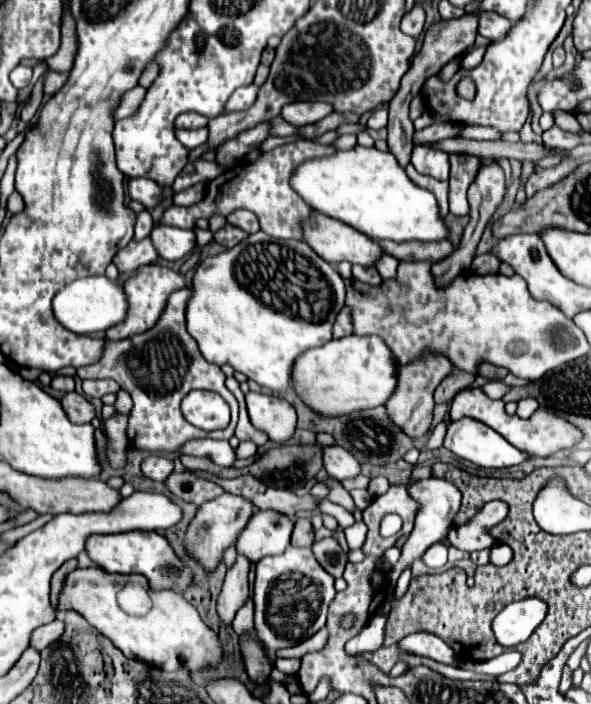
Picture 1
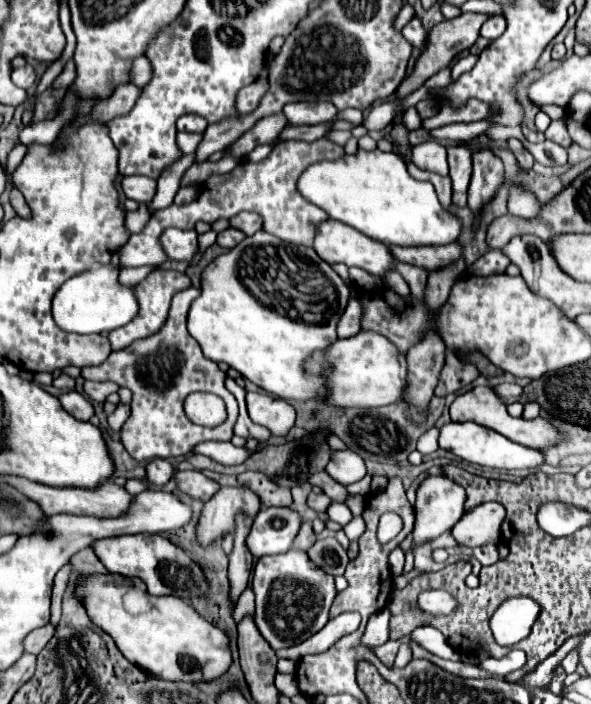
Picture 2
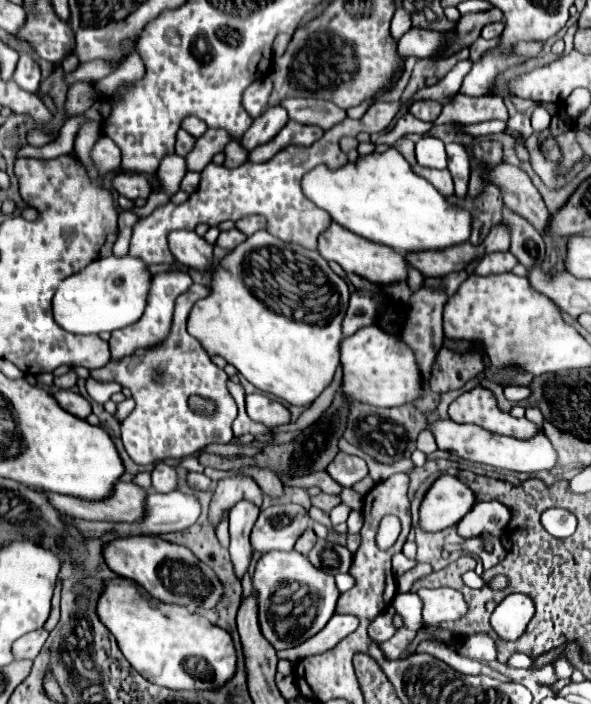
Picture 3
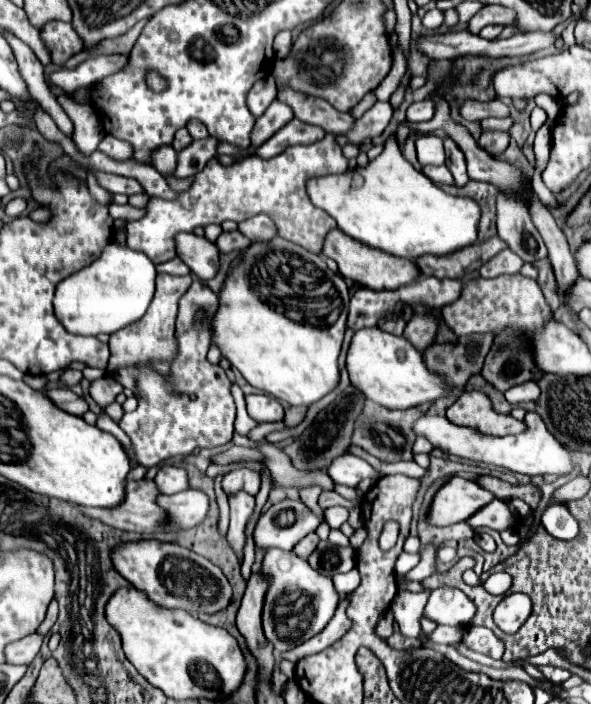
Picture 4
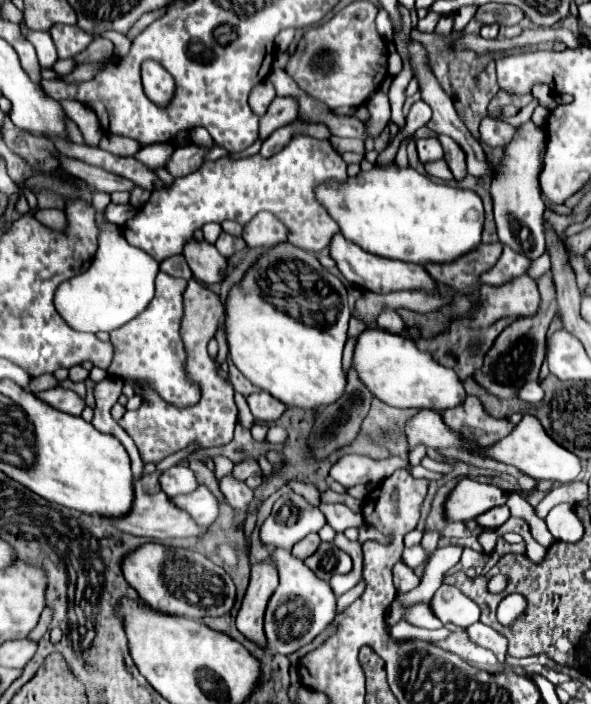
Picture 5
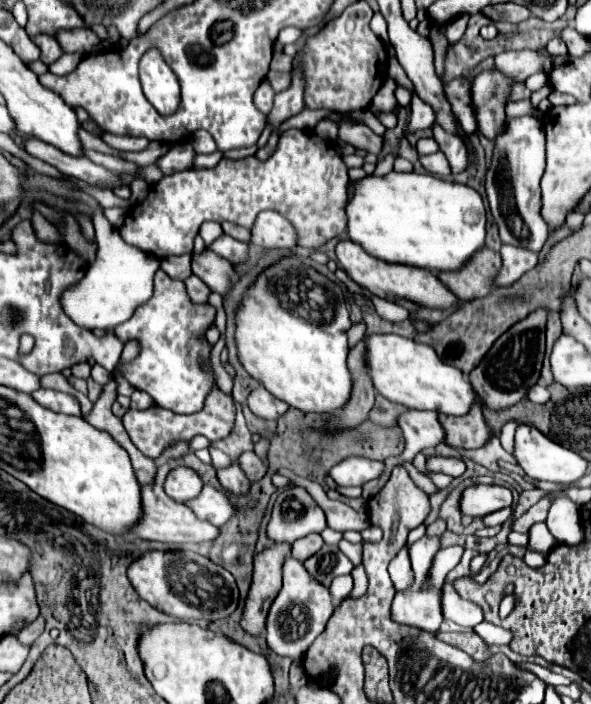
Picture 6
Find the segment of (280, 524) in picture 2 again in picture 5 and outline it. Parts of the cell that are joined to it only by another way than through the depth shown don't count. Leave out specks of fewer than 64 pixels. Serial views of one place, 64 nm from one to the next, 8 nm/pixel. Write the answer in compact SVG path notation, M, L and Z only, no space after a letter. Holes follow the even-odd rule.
M296 492L282 494L260 526L260 542L264 546L276 546L290 550L304 536L318 532L326 524L320 508L308 504Z

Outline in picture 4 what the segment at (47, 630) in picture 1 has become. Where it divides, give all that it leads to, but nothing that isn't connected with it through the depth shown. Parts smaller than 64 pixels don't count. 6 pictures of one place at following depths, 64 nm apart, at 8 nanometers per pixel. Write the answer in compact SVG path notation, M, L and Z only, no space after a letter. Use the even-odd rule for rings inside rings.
M34 632L34 634L28 634L28 636L8 644L6 662L10 662L10 664L30 664L36 658L36 654L42 646L42 640L44 640L44 636Z

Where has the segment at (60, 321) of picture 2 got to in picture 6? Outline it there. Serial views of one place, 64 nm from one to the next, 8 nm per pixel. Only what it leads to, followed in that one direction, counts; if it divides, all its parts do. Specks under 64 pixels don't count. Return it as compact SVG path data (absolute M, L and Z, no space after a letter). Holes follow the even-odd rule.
M102 206L96 208L92 222L96 228L96 260L90 264L88 272L80 282L64 290L64 294L60 296L60 304L66 316L72 322L80 324L80 328L110 330L128 320L138 306L148 302L154 292L152 278L160 268L160 260L156 260L156 256L152 254L142 252L140 248L124 244L118 228L104 218Z

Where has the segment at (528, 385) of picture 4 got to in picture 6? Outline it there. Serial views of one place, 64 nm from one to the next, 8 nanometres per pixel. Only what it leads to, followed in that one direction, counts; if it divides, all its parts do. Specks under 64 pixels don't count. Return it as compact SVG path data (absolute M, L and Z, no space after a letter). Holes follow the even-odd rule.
M534 384L534 386L526 392L526 398L528 398L530 402L534 402L534 404L544 404L544 402L548 400L548 390L546 390L544 386L540 386L540 384Z

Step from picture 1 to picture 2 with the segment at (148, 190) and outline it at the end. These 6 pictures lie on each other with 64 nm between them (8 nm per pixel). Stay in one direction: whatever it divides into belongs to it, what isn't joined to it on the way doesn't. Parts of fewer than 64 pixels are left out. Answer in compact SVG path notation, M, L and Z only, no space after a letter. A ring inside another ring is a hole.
M126 176L122 178L122 190L130 200L148 204L156 194L156 180L146 176Z

